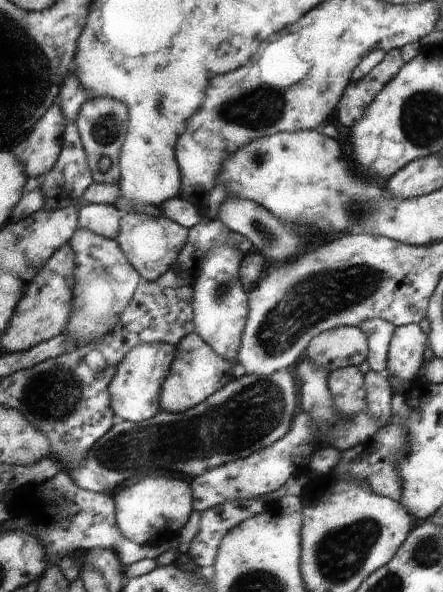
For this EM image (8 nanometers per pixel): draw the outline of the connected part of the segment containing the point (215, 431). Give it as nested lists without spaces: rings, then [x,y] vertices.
[[[283,369],[272,376],[245,374],[184,413],[162,410],[156,417],[142,423],[124,420],[116,424],[96,443],[87,465],[70,472],[80,487],[109,494],[116,494],[140,478],[169,471],[193,479],[270,447],[287,435],[294,411],[296,383],[290,371]]]

